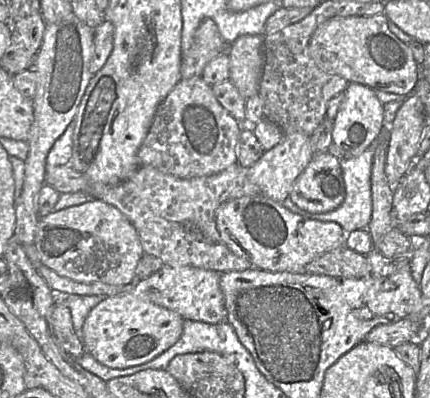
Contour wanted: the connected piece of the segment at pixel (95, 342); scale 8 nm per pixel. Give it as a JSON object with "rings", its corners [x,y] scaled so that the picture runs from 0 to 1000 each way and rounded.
{"rings":[[[305,731],[249,744],[205,786],[191,824],[198,887],[258,925],[337,912],[374,889],[419,849],[428,802],[333,741]]]}

